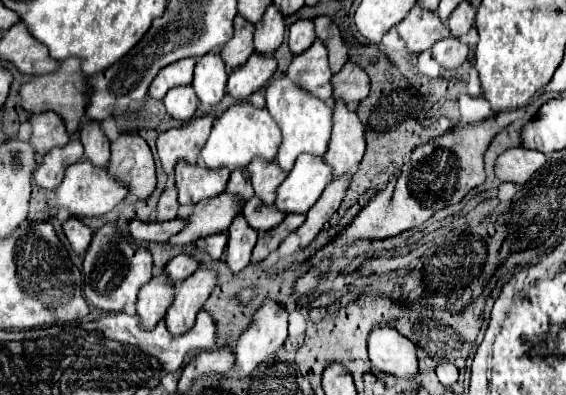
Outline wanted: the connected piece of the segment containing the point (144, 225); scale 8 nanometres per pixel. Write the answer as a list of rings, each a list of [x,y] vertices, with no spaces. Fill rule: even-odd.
[[[174,218],[168,222],[130,222],[130,236],[136,240],[152,240],[152,242],[168,242],[172,234],[178,234],[184,228],[184,218]]]

